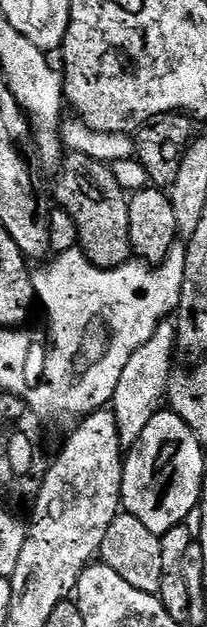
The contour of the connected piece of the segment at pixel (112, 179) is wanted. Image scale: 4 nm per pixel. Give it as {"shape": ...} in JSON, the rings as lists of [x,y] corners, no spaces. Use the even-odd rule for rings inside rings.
{"shape":[[[73,151],[65,154],[58,174],[60,180],[56,183],[56,199],[60,202],[57,203],[59,210],[74,217],[80,238],[78,246],[89,261],[102,269],[114,269],[129,262],[134,255],[130,241],[130,195],[124,192],[125,184],[118,178],[117,172],[107,163]]]}

